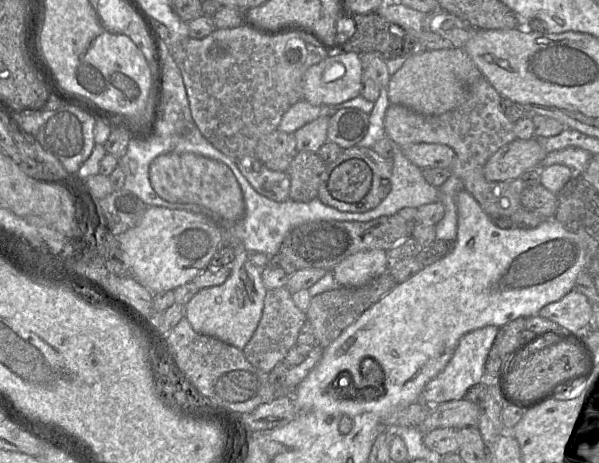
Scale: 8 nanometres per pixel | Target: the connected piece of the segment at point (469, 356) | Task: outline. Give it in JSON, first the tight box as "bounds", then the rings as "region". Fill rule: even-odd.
{"bounds":[421,325,498,406],"region":[[[490,325],[462,336],[446,367],[424,388],[421,402],[437,406],[441,403],[463,399],[470,387],[482,381],[485,375],[485,361],[498,330],[498,327]]]}

